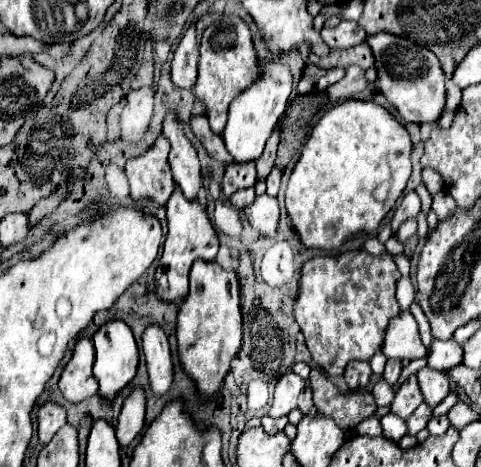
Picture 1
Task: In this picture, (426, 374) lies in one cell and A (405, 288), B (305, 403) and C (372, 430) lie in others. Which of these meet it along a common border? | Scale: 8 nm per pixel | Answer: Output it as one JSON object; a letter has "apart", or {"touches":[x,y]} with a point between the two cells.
{"A":"apart","B":"apart","C":"apart"}

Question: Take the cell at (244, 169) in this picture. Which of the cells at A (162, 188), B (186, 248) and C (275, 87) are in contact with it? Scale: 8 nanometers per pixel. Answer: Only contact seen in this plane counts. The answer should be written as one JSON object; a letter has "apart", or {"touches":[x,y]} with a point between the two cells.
{"A":"apart","B":"apart","C":{"touches":[245,161]}}

